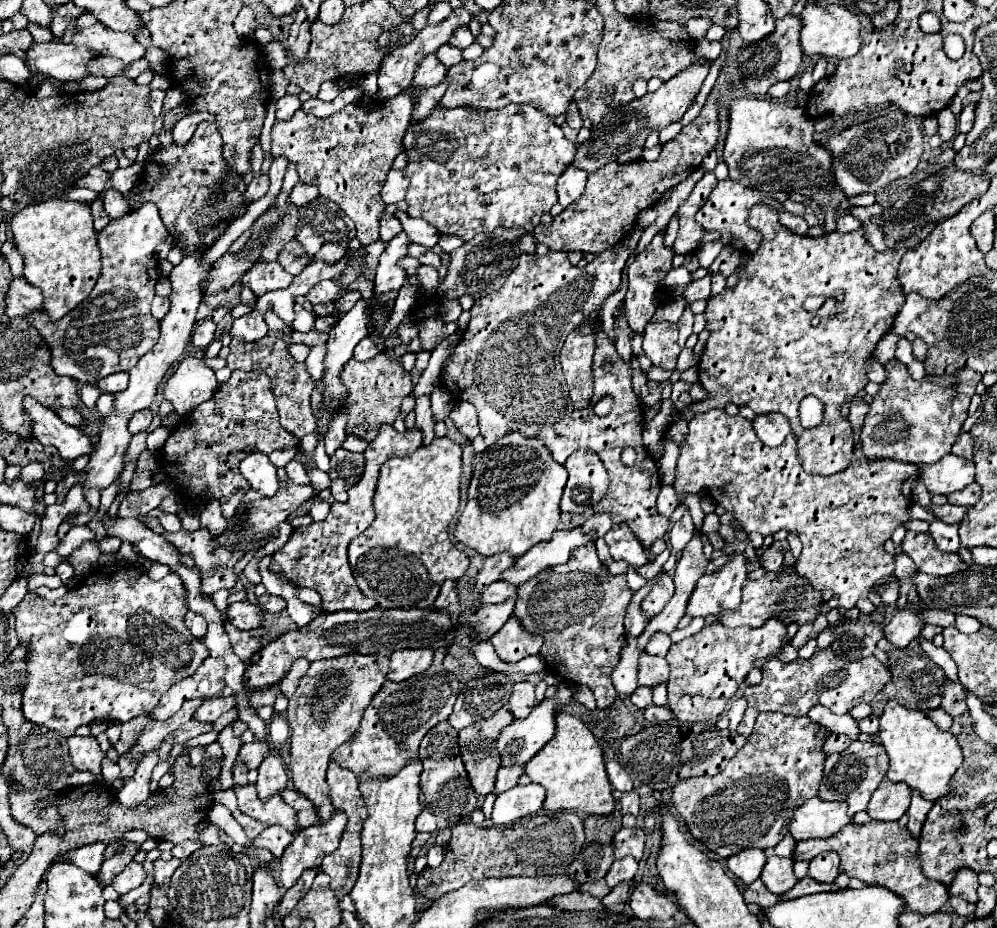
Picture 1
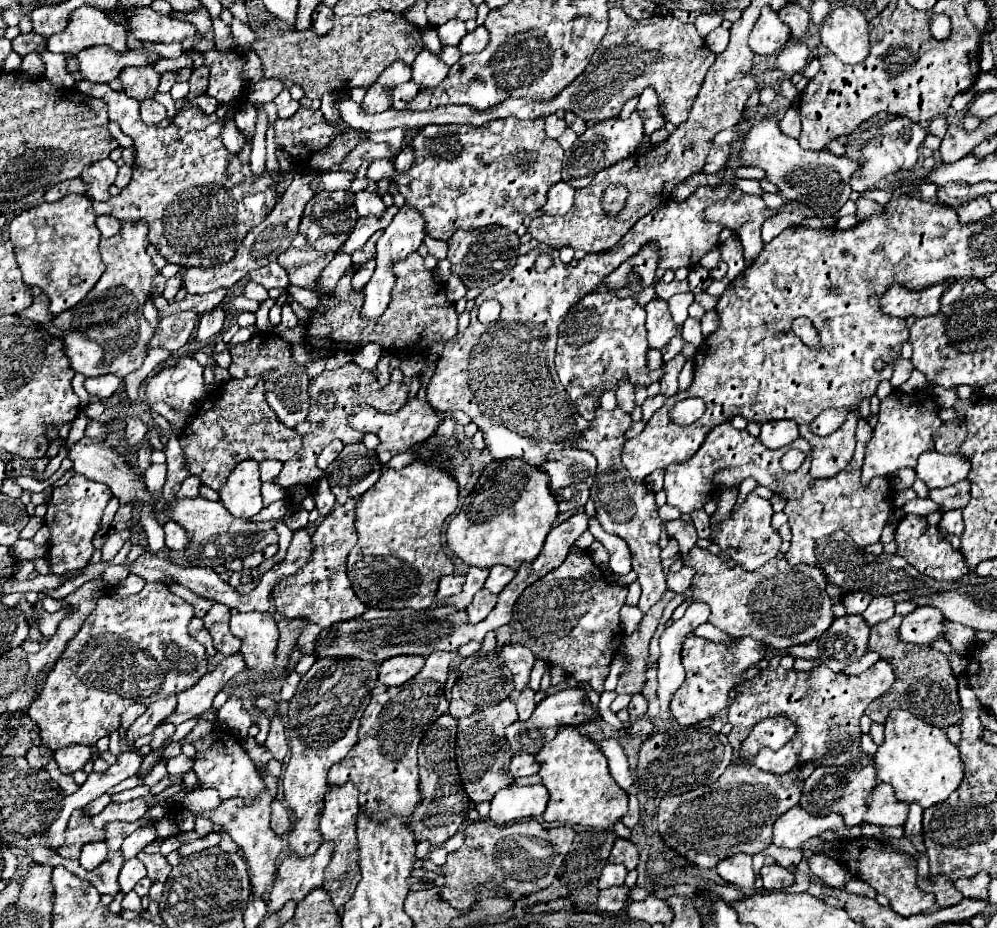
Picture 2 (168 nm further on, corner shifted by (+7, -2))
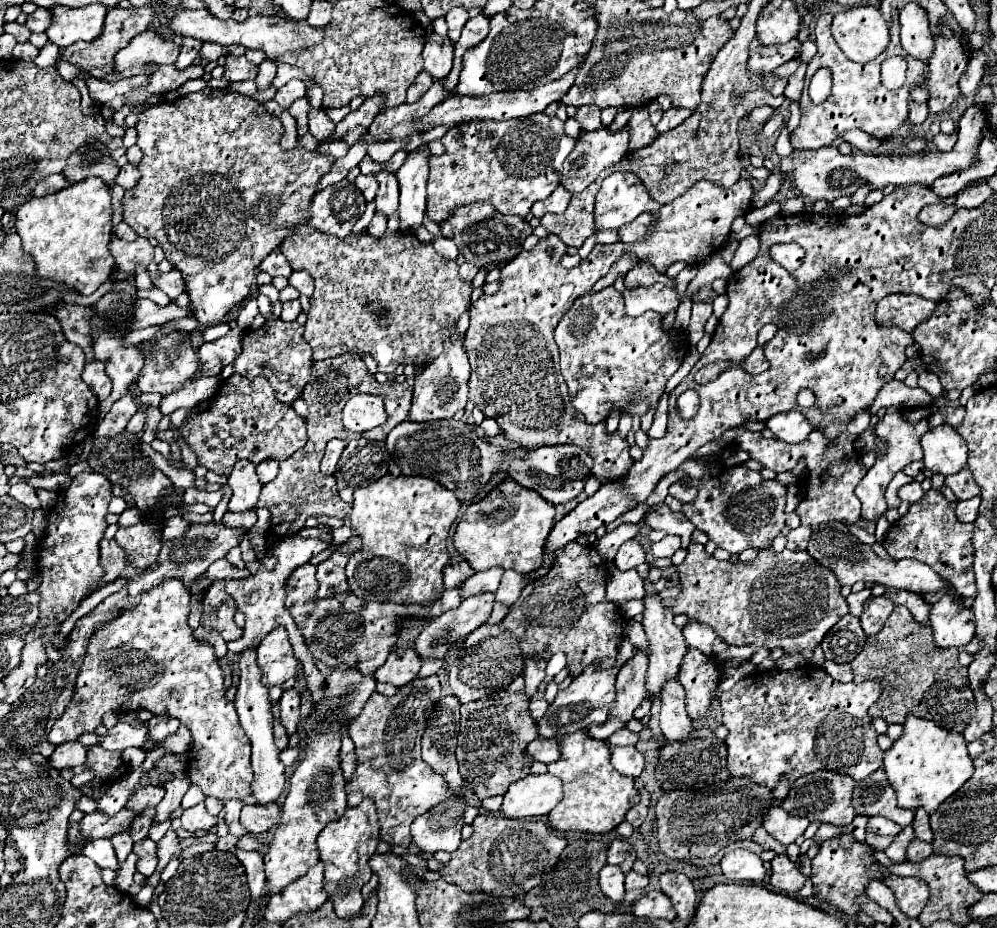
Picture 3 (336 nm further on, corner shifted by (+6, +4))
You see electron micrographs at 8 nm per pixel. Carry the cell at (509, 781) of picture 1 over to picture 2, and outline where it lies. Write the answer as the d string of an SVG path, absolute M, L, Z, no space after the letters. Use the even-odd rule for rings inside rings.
M515 754L509 768L511 768L511 774L515 778L519 778L519 776L531 776L531 774L535 774L539 770L535 756L529 756L529 754Z

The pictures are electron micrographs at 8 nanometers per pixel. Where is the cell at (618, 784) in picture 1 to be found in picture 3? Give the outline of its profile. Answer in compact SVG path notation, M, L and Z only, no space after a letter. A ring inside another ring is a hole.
M614 746L612 748L612 766L624 776L638 778L644 768L644 756L634 746Z

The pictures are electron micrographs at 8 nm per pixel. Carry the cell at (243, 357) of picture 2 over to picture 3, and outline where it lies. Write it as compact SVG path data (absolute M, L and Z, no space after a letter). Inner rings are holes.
M266 320L258 330L246 330L242 338L242 354L232 364L234 372L246 378L264 376L276 390L276 398L284 404L292 404L304 390L310 380L312 370L312 350L304 340L304 326L298 322L284 320Z

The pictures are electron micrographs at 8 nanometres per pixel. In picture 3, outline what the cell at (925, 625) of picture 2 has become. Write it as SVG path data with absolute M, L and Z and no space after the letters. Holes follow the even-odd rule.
M942 596L930 612L930 628L938 646L966 646L976 632L974 612L970 604L960 604L954 596Z

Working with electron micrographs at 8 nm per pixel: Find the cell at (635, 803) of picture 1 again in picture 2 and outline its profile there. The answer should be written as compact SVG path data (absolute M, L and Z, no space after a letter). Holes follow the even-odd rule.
M629 794L629 810L623 816L623 824L633 828L637 822L639 822L639 804L637 804L637 798L633 794Z

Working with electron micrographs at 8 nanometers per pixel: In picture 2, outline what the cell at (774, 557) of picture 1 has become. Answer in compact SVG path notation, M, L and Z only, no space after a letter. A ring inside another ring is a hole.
M749 494L745 504L731 516L727 516L719 526L713 528L713 542L719 544L719 548L729 554L739 566L745 570L759 570L767 560L775 558L781 548L781 536L771 528L771 502L759 498L757 494Z

